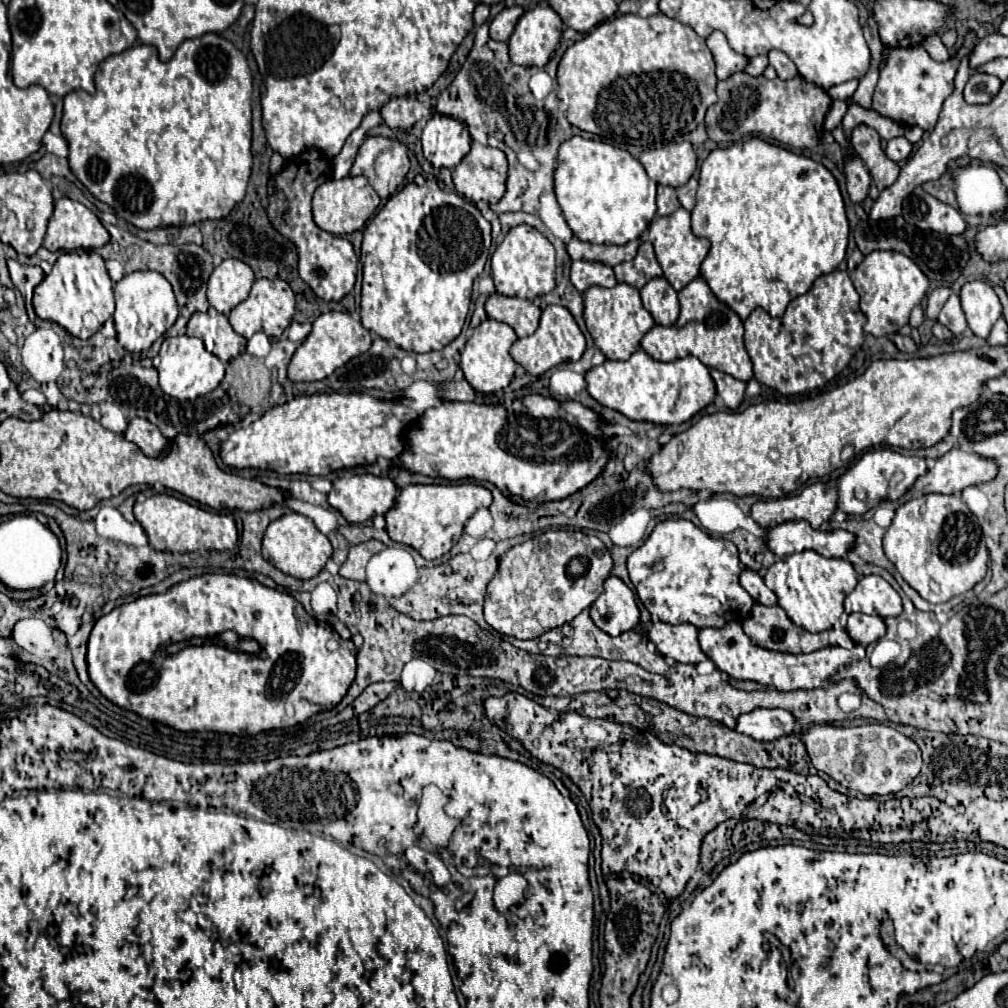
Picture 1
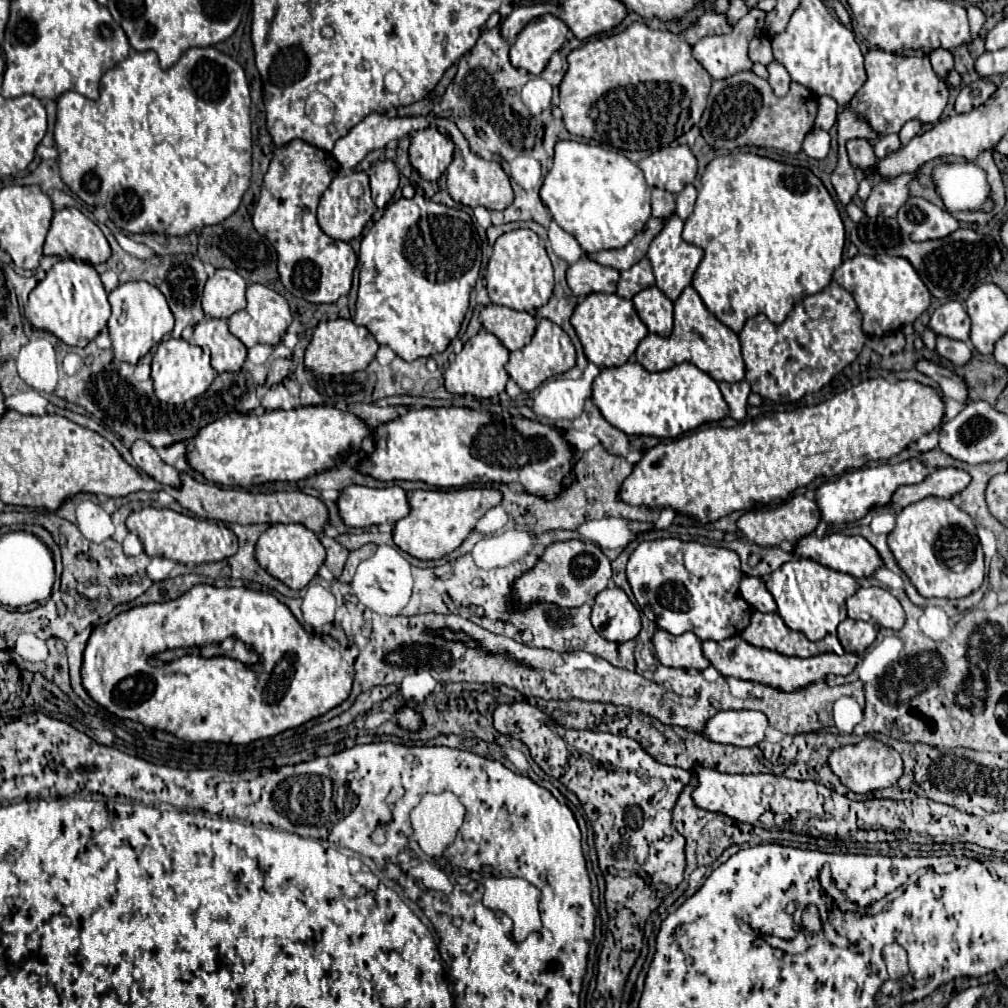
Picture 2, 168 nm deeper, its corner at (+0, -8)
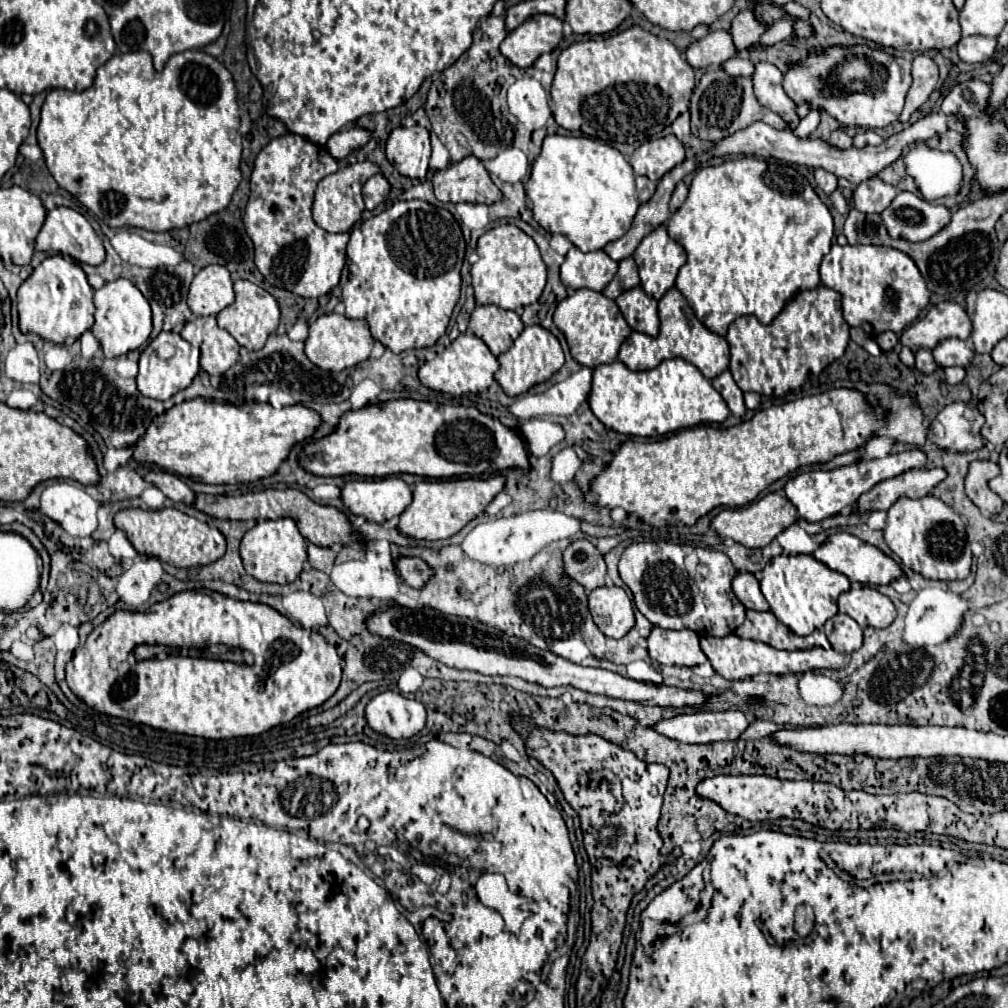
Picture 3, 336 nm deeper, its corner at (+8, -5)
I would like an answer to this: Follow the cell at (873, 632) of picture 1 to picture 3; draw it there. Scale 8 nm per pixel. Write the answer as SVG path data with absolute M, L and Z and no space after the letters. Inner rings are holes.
M835 614L825 622L823 630L827 634L827 640L831 640L831 646L841 654L851 654L863 644L861 626L847 614Z

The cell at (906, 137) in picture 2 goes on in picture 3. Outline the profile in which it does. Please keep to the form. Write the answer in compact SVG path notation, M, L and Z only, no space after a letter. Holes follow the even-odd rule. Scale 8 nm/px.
M919 54L913 58L913 84L907 92L905 108L899 116L901 122L909 122L911 116L929 100L931 92L939 86L939 68L937 64L925 56Z

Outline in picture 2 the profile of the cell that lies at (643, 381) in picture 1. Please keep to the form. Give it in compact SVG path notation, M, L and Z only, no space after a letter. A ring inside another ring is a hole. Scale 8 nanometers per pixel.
M637 361L603 369L593 381L591 401L599 407L601 415L623 433L651 435L659 439L673 439L703 423L719 421L729 413L717 383L693 363L681 363L659 373L643 369Z

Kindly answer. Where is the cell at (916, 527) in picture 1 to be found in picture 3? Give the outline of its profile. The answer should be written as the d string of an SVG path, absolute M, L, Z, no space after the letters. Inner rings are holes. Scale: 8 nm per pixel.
M923 496L917 500L899 498L887 510L885 526L887 546L901 558L903 566L923 574L931 580L961 580L967 578L971 568L971 550L967 542L967 532L961 516L953 512L951 506L943 504L935 496Z

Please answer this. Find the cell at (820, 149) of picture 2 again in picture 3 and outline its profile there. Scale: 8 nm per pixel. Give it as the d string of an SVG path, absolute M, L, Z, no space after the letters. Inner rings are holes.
M809 110L809 114L799 122L799 126L793 130L793 134L799 138L807 138L817 126L819 126L819 110Z

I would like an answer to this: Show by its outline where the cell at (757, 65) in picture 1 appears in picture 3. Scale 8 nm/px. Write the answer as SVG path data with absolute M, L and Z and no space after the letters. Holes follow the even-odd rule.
M787 14L787 18L781 18L773 28L769 28L761 40L759 40L759 46L771 46L775 42L781 42L785 40L791 32L793 32L793 26L795 26L795 18L791 14Z

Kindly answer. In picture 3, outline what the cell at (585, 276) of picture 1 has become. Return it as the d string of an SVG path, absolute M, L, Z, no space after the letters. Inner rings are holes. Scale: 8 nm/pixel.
M573 246L561 264L561 280L573 290L589 288L601 292L613 280L615 272L617 262L611 260L603 250L585 254Z

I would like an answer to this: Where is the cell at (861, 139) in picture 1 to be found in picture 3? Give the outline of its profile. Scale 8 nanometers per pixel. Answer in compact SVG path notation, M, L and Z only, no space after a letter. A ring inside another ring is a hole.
M839 128L839 130L831 132L831 138L829 138L829 144L837 146L837 148L851 148L851 146L853 146L853 138L851 138L851 136L847 134L847 132L843 132L843 130Z

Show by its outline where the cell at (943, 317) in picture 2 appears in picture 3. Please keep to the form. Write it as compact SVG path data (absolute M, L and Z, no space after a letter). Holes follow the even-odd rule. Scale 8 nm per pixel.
M941 302L931 306L927 316L911 324L901 334L901 344L913 352L927 348L933 350L935 344L947 338L967 340L971 336L971 320L963 306L955 302Z

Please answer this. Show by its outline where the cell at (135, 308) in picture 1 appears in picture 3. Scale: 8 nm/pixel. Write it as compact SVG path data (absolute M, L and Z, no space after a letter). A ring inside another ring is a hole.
M125 278L103 284L95 290L95 324L91 328L101 344L105 358L117 358L141 348L151 334L151 308L137 286Z

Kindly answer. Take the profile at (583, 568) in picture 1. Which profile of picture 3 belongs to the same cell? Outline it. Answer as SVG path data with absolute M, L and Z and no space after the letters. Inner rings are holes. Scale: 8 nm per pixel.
M575 540L563 552L565 574L575 578L585 590L605 586L605 560L589 540Z

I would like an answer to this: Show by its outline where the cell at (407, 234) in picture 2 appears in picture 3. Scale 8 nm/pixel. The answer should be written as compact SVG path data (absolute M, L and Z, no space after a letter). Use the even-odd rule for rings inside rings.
M423 200L395 202L385 212L357 224L349 234L347 258L349 280L343 286L343 304L347 318L365 318L371 334L393 352L433 346L447 330L453 308L459 300L461 264L465 256L465 240L453 214Z

